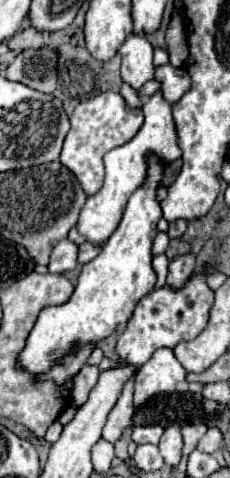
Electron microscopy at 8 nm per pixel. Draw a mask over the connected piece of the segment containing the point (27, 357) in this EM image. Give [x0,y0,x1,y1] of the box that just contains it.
[18,158,164,374]

